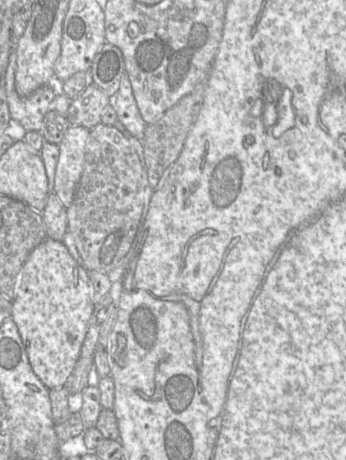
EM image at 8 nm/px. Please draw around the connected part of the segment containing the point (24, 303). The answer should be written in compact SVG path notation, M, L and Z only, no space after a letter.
M46 237L32 250L19 272L11 317L17 325L33 372L48 389L66 385L80 357L94 306L88 271L71 256L63 241Z

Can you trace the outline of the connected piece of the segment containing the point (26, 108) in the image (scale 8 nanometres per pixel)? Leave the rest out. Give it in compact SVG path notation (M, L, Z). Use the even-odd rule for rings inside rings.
M12 50L9 63L5 73L5 93L11 119L18 121L23 128L28 131L40 131L45 114L50 110L50 104L54 100L59 89L57 80L54 78L53 82L43 85L35 90L27 97L18 96L15 90L15 70L16 70L16 51Z

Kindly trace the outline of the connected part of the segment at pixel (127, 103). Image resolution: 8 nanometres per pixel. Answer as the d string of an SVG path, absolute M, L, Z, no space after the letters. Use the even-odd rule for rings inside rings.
M127 73L123 75L119 90L114 97L110 98L110 103L117 113L118 121L143 143L147 124L138 109Z

